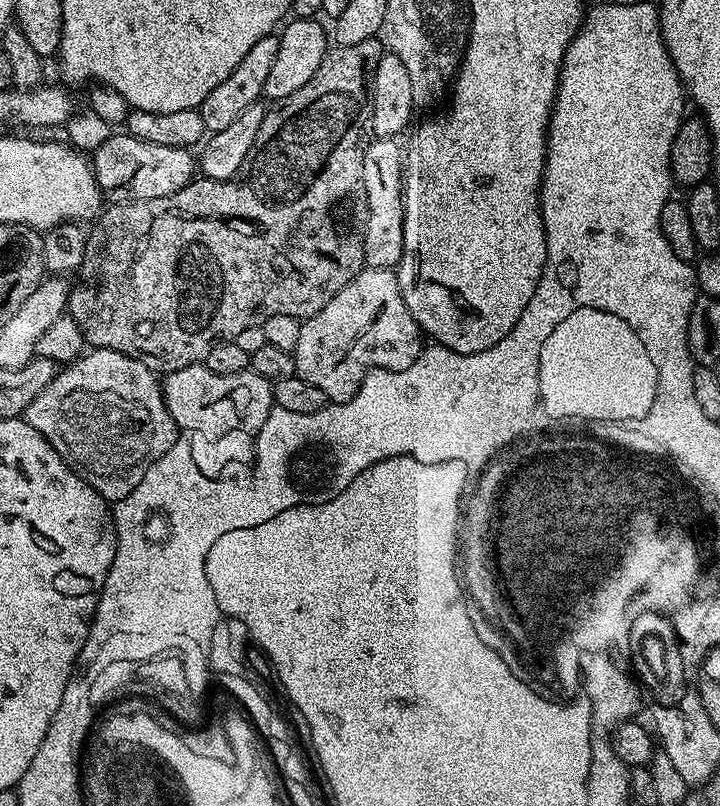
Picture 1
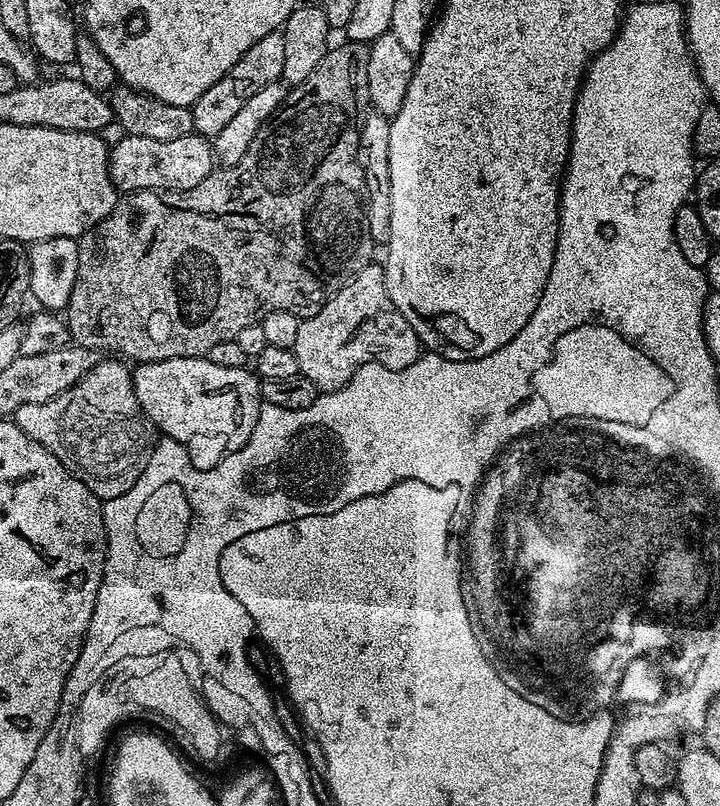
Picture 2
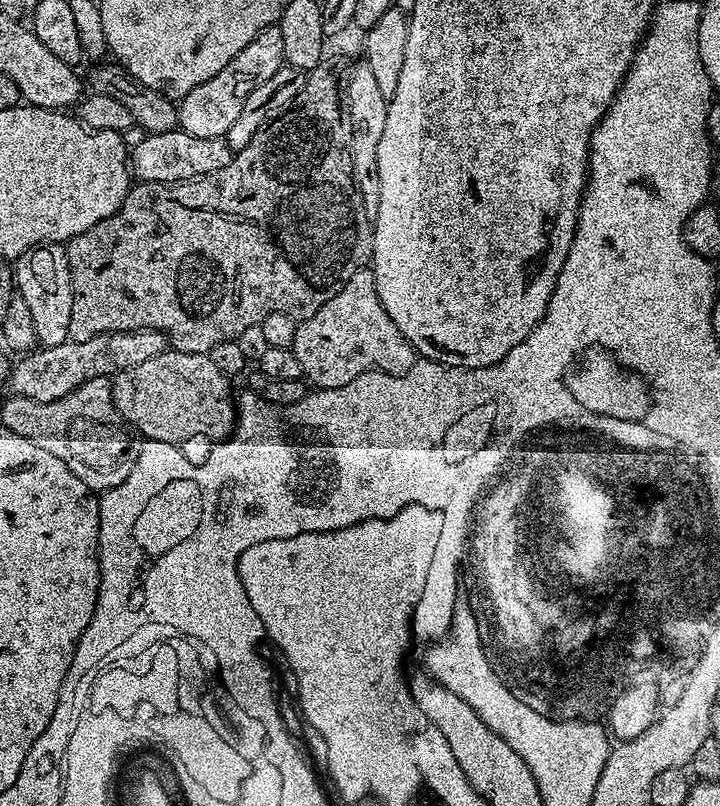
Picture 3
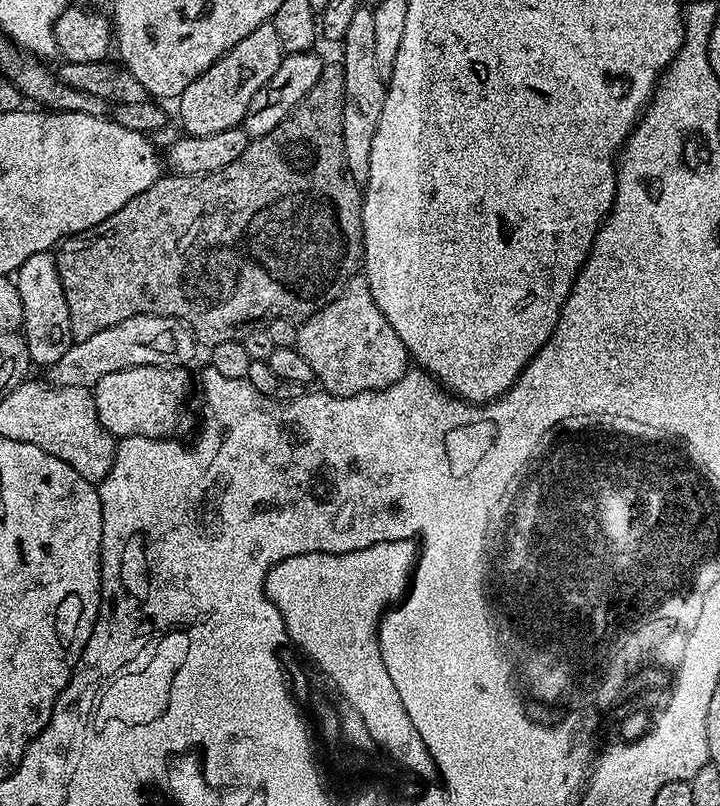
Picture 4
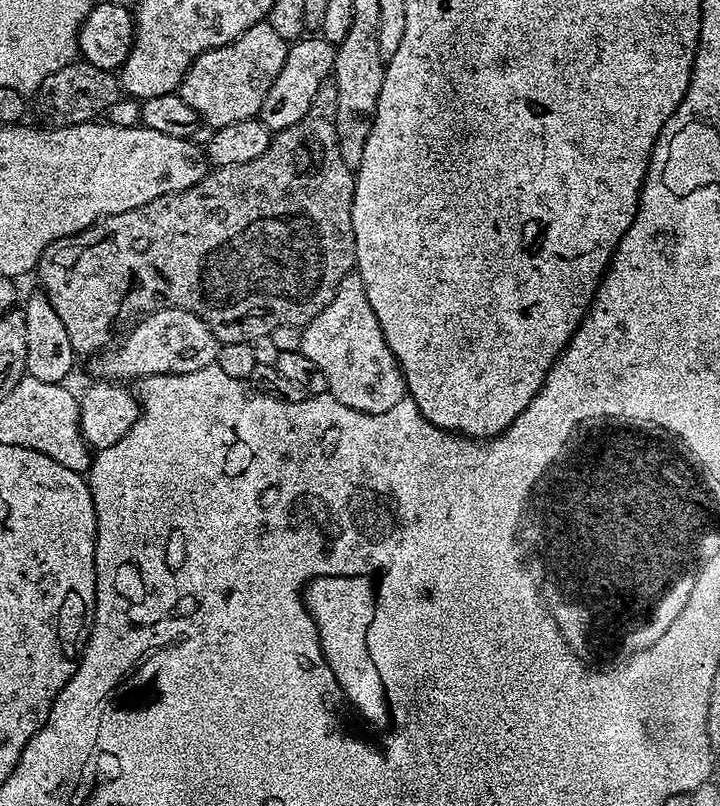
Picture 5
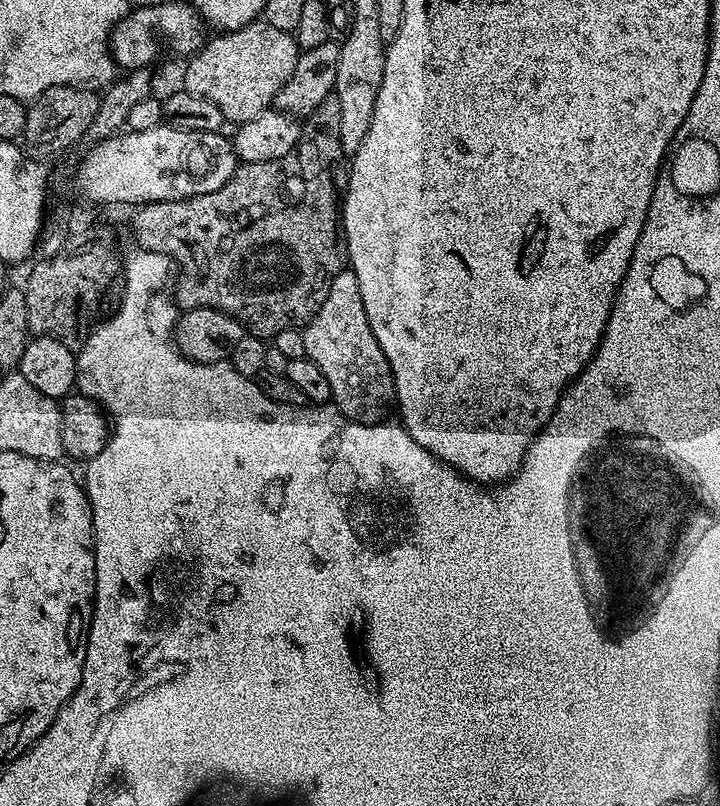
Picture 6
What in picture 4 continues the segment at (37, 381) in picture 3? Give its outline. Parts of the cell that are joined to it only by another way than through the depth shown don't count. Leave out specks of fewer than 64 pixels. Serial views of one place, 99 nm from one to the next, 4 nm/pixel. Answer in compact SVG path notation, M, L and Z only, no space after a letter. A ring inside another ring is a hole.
M139 312L114 326L98 330L98 334L90 334L90 338L72 343L70 350L66 350L66 354L47 369L47 379L58 388L78 386L91 389L99 380L106 378L106 374L134 366L162 364L165 368L182 368L191 365L196 348L196 335L178 318Z

